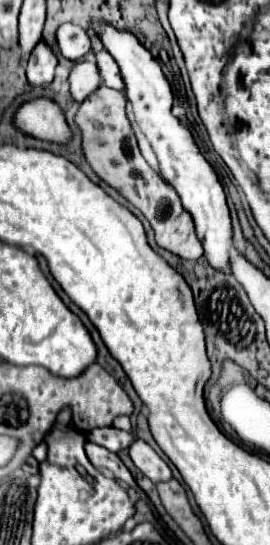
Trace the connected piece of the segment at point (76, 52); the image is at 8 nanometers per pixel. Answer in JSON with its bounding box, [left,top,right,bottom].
[58,23,92,61]

